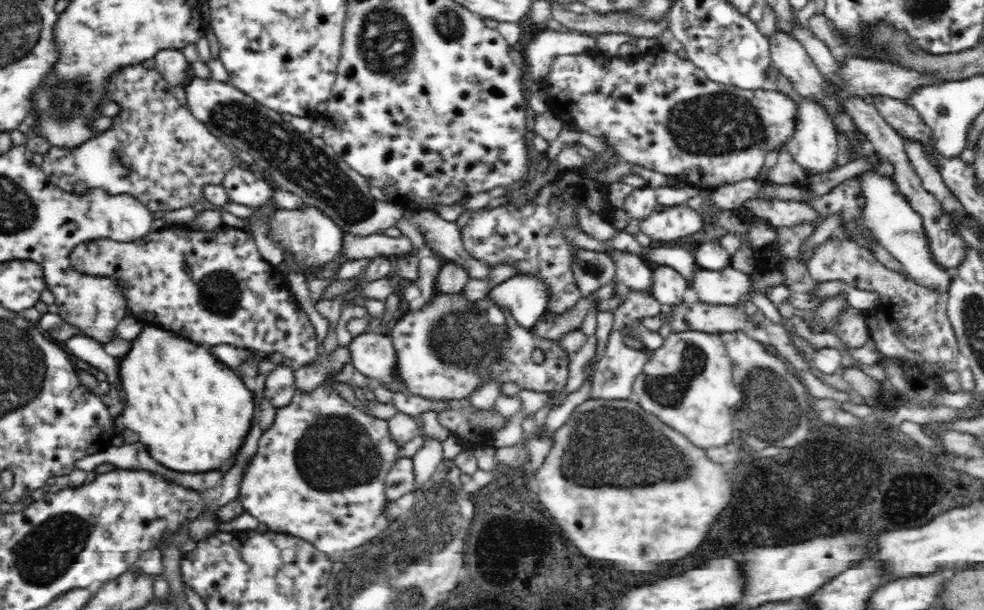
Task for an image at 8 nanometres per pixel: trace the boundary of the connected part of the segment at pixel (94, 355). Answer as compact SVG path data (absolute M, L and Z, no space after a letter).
M77 335L71 337L63 347L68 353L106 374L111 399L121 397L122 390L118 389L118 360L106 353L102 343L88 336Z

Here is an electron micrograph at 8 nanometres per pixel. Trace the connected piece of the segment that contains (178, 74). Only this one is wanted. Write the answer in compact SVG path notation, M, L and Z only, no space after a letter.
M160 50L154 56L158 72L164 80L176 88L176 86L186 86L186 80L190 78L190 63L180 50Z

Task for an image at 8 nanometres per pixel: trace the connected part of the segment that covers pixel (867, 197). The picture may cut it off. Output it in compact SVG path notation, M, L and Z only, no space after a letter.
M875 168L872 172L860 174L860 176L862 176L861 186L864 196L864 209L859 213L859 223L862 226L868 227L874 238L876 238L894 258L902 262L903 268L909 273L912 280L922 286L933 288L933 290L937 290L937 292L944 292L944 294L946 294L950 284L948 276L946 275L947 269L940 267L940 265L934 261L932 251L930 251L928 247L928 236L925 234L921 216L909 205L908 201L905 200L904 195L902 195L900 189L897 188L897 185L890 183L890 179L886 179L886 177L876 175Z

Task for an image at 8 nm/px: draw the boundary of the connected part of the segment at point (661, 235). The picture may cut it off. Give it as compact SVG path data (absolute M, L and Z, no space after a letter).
M686 205L663 207L642 221L638 230L652 240L676 240L705 230L704 216Z

